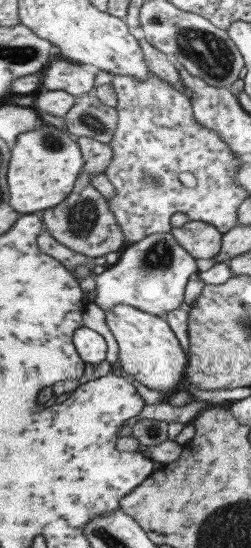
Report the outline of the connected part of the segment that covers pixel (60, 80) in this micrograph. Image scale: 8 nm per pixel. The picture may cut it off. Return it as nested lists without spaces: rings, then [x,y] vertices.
[[[61,57],[43,71],[43,91],[65,90],[75,97],[88,95],[95,90],[95,73],[87,71],[83,64],[77,64]]]

